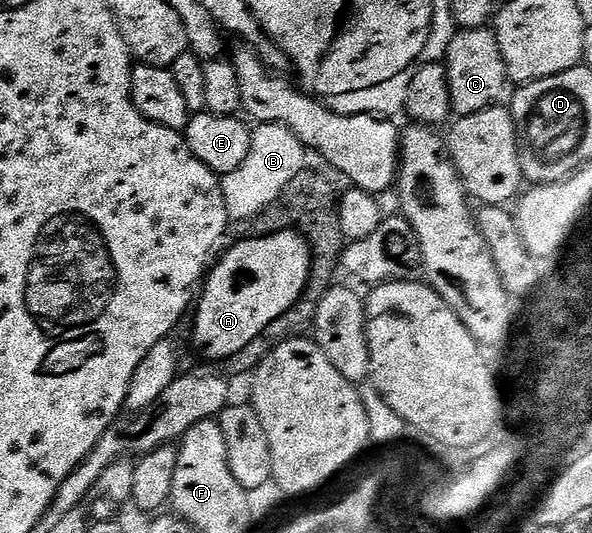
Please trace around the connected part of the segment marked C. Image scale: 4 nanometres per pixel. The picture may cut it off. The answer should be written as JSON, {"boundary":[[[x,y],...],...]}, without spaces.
{"boundary":[[[492,28],[461,29],[454,32],[443,64],[447,71],[447,83],[451,91],[451,107],[457,117],[475,115],[484,109],[494,108],[509,81],[503,63],[503,51],[499,51],[497,34]]]}

